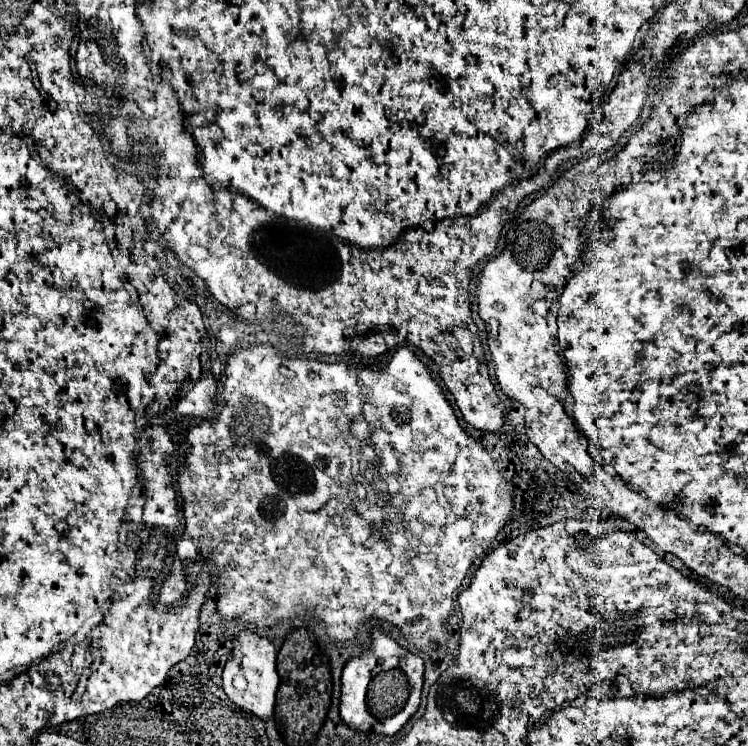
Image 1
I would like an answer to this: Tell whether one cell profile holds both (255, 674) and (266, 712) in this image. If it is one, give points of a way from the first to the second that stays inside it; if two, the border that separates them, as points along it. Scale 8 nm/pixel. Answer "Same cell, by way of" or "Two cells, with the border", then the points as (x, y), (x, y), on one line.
Same cell, by way of (261, 691)

